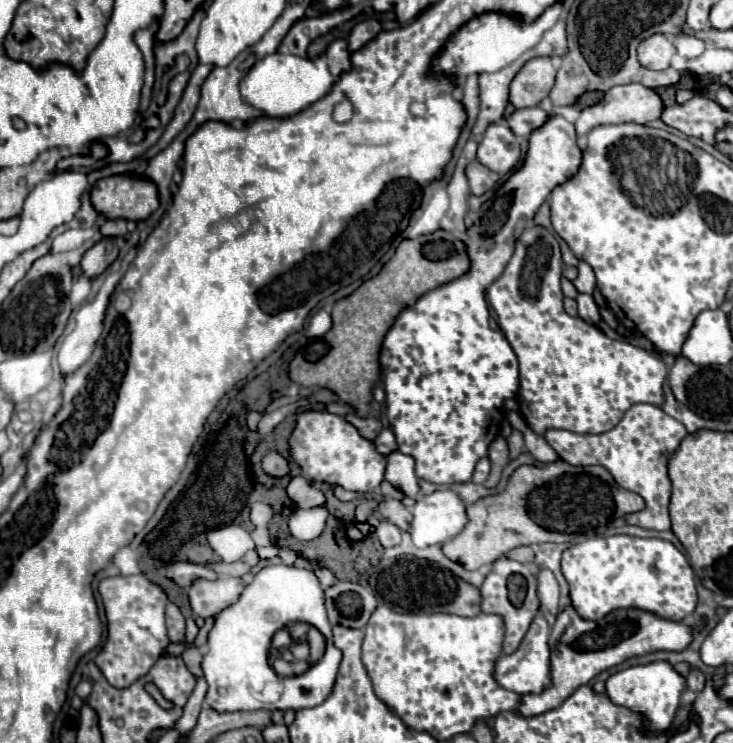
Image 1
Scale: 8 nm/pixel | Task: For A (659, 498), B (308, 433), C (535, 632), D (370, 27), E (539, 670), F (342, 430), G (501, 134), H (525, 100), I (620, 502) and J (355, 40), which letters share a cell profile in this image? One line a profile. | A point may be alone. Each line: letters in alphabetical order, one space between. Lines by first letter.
A
B F
C E
D J
G
H
I

